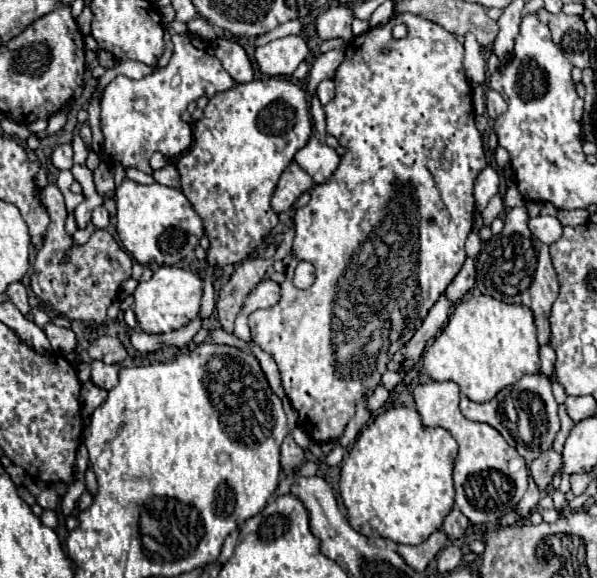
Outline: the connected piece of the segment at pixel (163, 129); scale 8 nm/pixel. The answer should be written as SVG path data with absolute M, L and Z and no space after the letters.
M190 33L174 35L174 55L170 63L138 81L128 77L116 77L106 85L102 93L102 115L100 127L104 135L102 151L108 163L120 163L124 169L138 169L152 175L150 157L160 151L164 157L172 159L190 149L192 129L182 121L182 111L190 101L202 95L214 97L220 91L234 87L234 79L224 71L222 63L214 55L214 47Z

